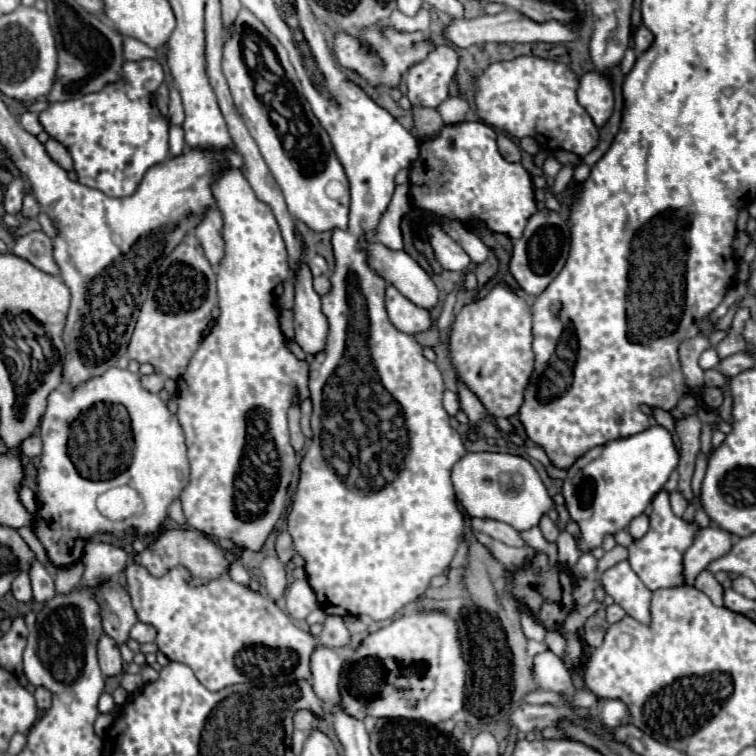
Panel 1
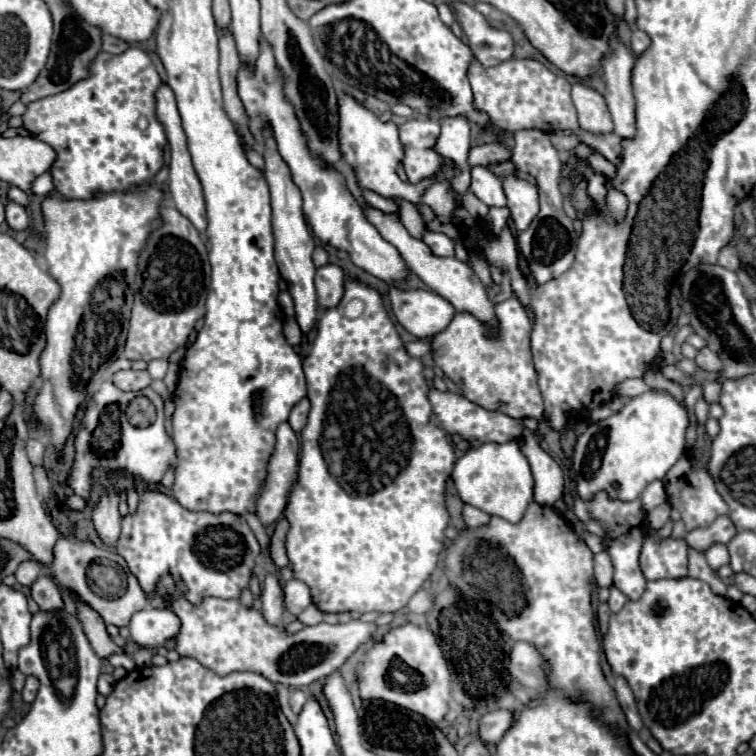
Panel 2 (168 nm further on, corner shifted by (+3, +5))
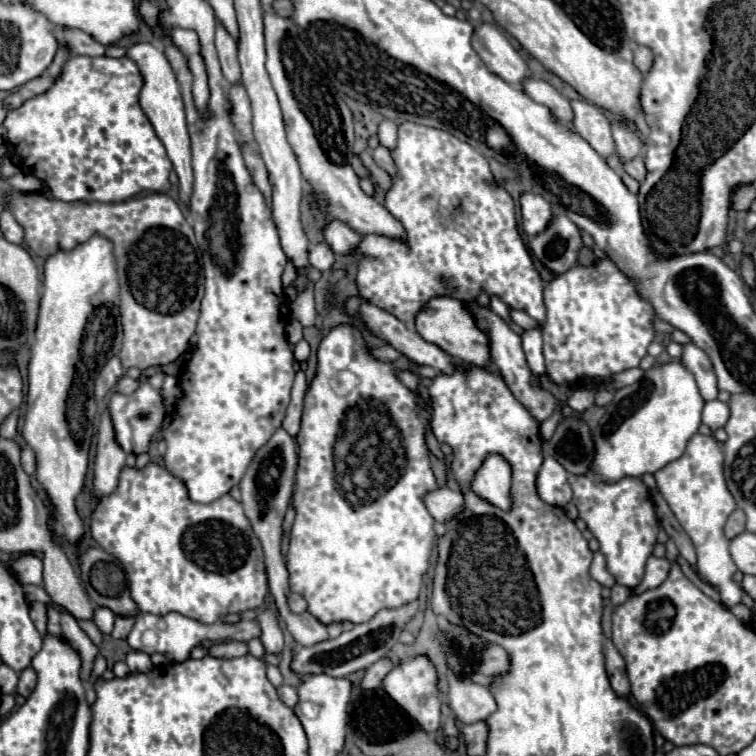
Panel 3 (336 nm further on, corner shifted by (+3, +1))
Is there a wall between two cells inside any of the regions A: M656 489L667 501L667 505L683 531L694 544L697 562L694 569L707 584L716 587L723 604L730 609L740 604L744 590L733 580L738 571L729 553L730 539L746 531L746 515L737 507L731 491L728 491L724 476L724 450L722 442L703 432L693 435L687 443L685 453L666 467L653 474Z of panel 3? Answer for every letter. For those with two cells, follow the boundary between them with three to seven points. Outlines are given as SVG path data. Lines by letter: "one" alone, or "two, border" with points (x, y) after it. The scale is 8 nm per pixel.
A: two, border (737, 507), (728, 516), (723, 526), (723, 532), (729, 539)

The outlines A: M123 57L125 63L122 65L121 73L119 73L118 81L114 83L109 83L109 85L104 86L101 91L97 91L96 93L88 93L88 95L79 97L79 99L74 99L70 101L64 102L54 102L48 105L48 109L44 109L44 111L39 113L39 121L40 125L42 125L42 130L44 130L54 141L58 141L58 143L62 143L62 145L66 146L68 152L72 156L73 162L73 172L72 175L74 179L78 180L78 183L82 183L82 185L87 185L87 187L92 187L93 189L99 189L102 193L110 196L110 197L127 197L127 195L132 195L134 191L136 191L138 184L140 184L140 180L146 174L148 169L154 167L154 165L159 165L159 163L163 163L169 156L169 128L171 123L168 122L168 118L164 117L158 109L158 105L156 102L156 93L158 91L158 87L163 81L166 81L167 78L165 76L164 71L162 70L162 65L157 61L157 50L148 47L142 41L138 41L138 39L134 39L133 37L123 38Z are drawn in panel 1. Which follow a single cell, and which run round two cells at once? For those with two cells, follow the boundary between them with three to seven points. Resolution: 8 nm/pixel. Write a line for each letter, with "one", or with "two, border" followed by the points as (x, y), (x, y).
A: two, border (155, 58), (147, 57), (125, 61)

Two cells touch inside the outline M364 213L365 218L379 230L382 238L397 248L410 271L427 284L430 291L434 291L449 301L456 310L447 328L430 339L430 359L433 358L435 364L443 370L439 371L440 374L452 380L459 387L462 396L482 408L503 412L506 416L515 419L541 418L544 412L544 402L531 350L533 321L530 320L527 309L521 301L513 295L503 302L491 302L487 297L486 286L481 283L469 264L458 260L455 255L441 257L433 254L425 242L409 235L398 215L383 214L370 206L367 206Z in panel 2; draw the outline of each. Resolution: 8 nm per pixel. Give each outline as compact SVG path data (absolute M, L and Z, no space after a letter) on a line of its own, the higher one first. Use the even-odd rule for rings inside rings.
M367 206L364 213L365 218L379 230L379 234L381 234L382 238L397 248L397 251L403 260L405 260L410 271L415 273L424 284L427 284L430 291L434 291L434 293L439 294L439 296L449 301L456 312L469 312L469 314L473 314L473 316L479 318L481 322L485 322L485 324L491 327L491 334L494 333L493 328L496 327L494 303L488 299L486 286L481 283L473 267L458 260L455 255L451 257L441 257L433 254L425 242L416 240L413 236L409 235L409 232L407 232L403 223L401 223L401 219L398 215L383 214L380 210L375 210L375 208L370 206Z
M511 296L503 302L494 302L496 327L490 333L491 327L481 322L469 312L456 312L445 330L430 339L431 356L435 364L459 387L462 396L487 410L503 412L515 419L541 418L544 412L544 402L538 385L538 375L531 350L532 323L525 306L516 296Z

